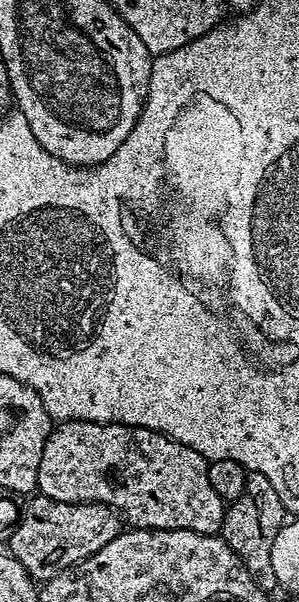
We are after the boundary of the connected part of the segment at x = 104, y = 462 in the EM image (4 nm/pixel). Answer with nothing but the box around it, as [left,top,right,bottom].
[37,420,227,536]

